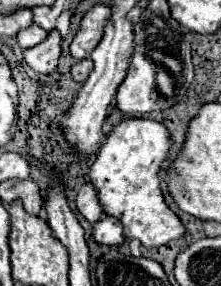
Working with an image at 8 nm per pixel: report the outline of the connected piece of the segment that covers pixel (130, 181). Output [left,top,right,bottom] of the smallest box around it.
[88,117,184,247]

